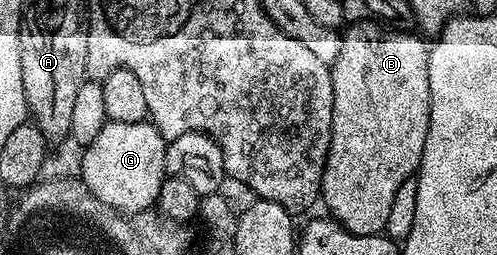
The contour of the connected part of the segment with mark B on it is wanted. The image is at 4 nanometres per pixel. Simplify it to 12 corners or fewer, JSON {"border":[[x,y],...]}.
{"border":[[356,21],[320,194],[385,230],[430,129],[430,47]]}

